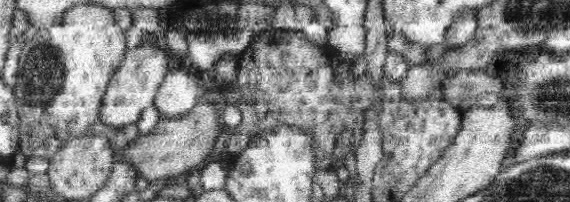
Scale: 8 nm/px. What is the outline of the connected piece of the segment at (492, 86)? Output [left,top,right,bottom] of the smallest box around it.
[443,70,504,109]

